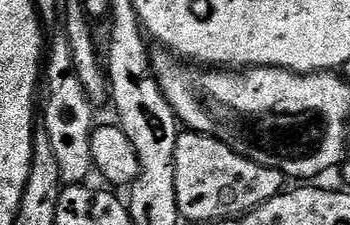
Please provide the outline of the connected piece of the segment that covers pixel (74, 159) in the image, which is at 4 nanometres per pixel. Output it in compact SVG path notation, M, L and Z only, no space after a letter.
M59 30L55 37L50 37L49 47L45 52L45 84L47 80L47 101L41 104L41 128L47 132L49 142L53 142L53 155L57 158L57 166L61 166L61 178L64 185L83 184L86 176L93 172L95 162L93 160L92 147L90 146L91 135L97 127L97 108L91 104L89 95L77 76L74 69L73 47L70 46L67 33Z

